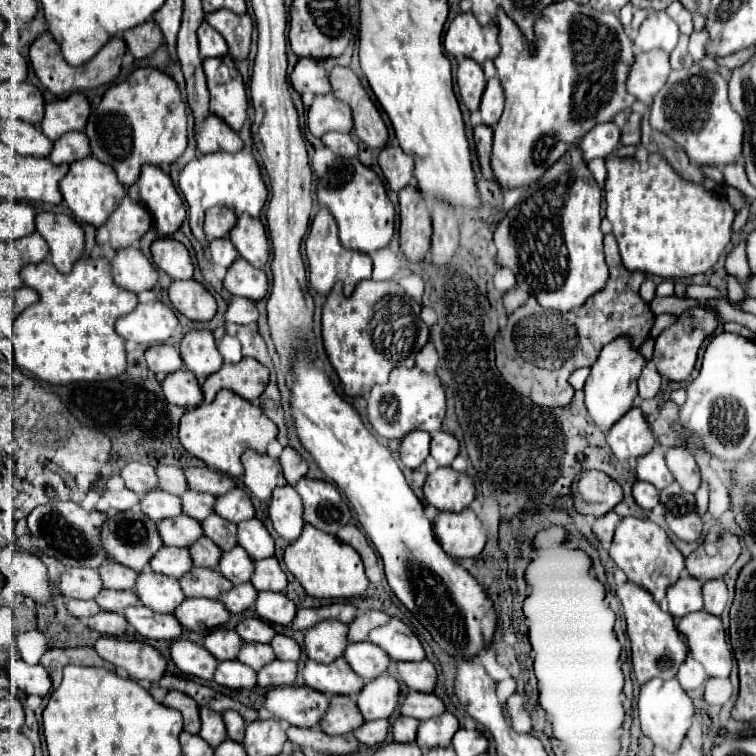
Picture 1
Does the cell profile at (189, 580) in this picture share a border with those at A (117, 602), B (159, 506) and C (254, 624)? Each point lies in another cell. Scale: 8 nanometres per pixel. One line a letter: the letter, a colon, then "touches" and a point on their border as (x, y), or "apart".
A: apart
B: apart
C: apart

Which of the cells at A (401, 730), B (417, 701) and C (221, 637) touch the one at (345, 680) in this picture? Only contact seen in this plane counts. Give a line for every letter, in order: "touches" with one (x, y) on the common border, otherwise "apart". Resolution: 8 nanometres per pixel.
A: apart
B: apart
C: apart

